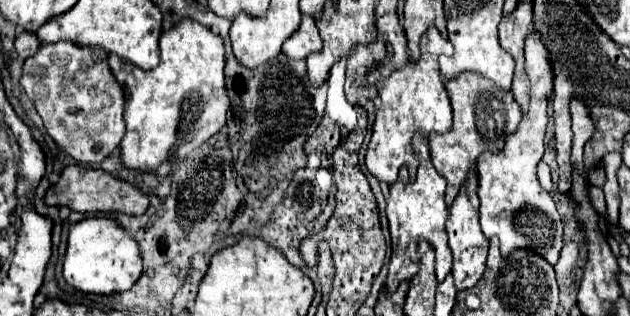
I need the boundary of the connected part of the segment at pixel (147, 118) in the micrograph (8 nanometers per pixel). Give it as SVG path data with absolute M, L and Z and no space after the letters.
M185 18L177 26L173 26L169 32L161 36L161 54L159 54L159 66L141 72L137 68L129 68L129 64L121 64L117 56L109 56L109 68L117 82L125 88L125 136L119 144L121 148L121 162L129 170L139 170L147 174L157 174L159 178L167 178L175 174L183 160L201 144L205 144L215 132L219 132L225 126L225 116L229 110L229 96L225 92L225 78L223 78L223 66L225 66L225 48L223 40L213 34L209 28L201 26L195 20Z

